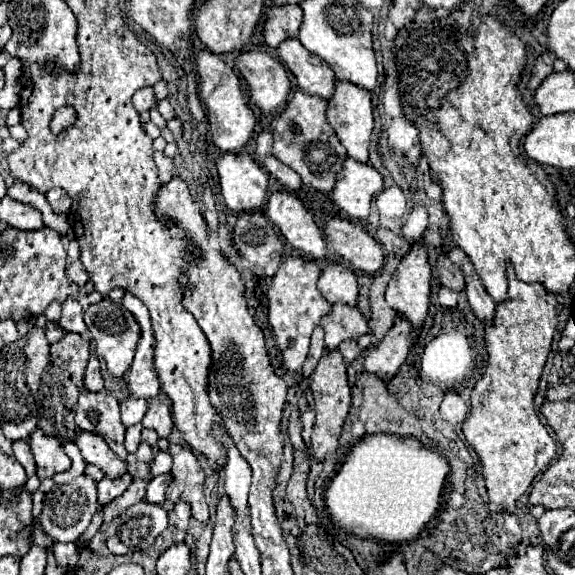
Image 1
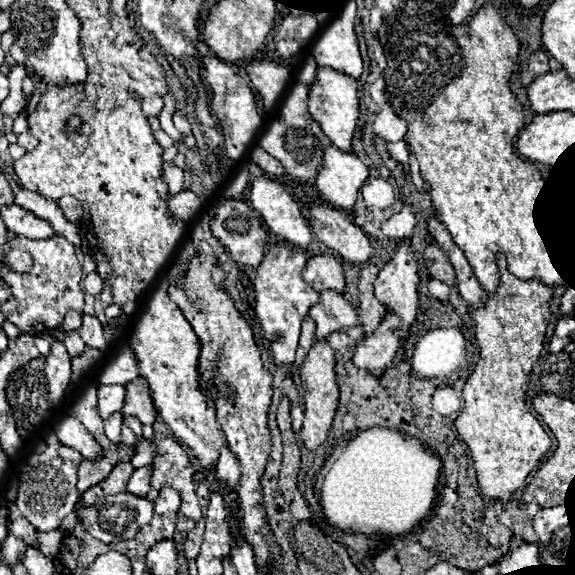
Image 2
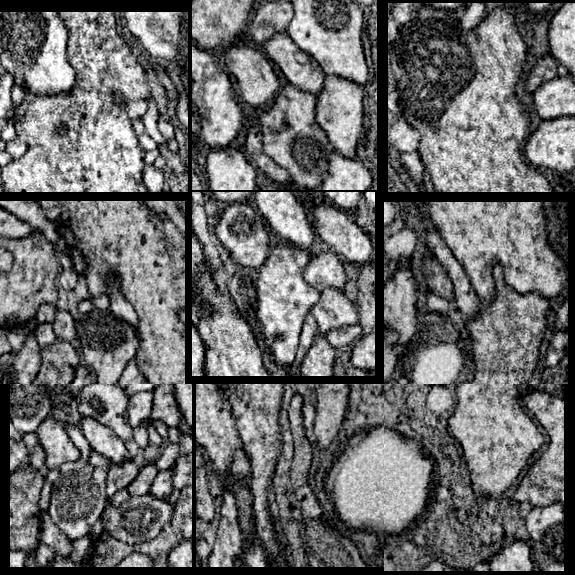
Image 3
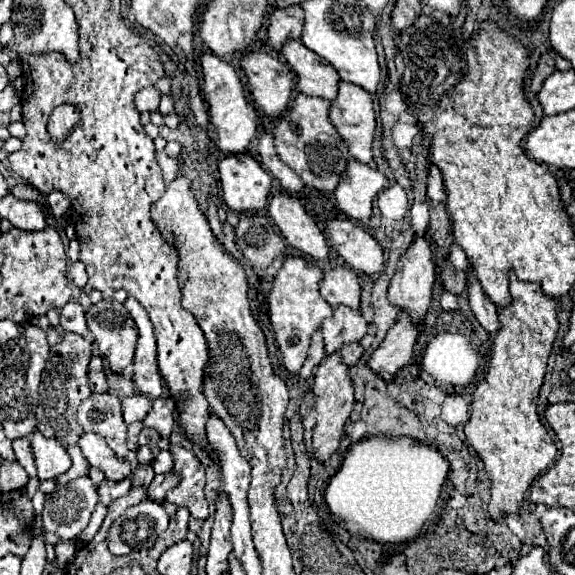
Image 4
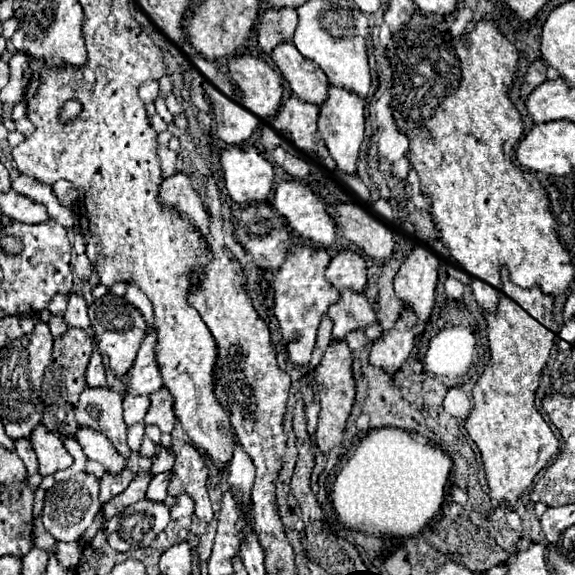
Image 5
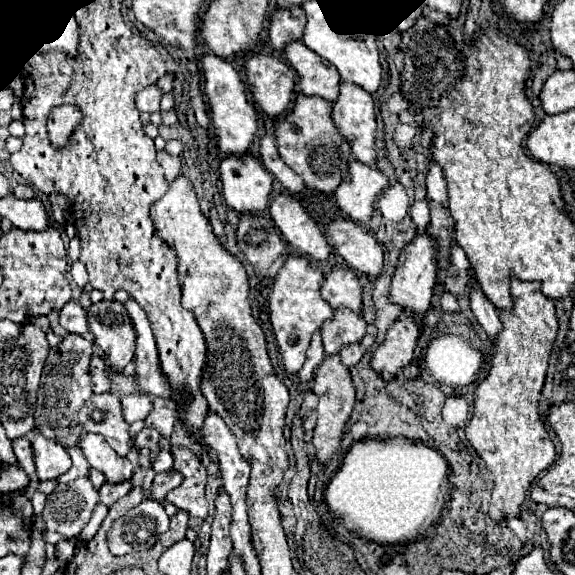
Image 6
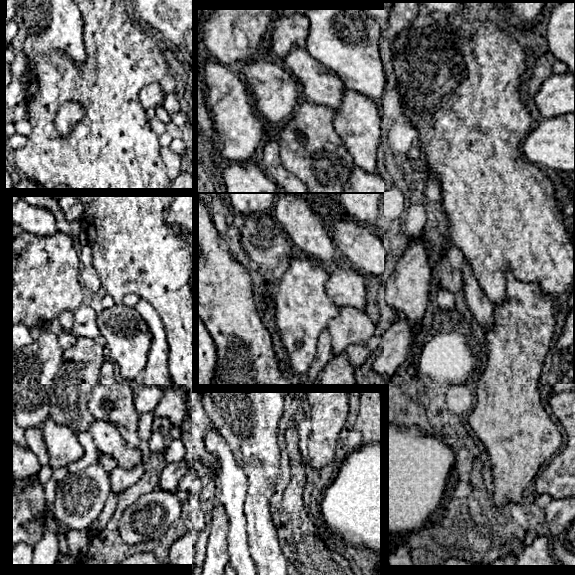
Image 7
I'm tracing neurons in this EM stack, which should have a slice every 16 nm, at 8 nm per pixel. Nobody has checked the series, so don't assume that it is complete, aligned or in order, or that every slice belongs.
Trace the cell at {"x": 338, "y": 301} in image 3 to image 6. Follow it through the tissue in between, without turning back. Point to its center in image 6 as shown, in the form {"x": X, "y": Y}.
{"x": 347, "y": 327}

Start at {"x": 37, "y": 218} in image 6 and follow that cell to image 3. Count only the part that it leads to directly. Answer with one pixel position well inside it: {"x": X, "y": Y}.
{"x": 0, "y": 222}

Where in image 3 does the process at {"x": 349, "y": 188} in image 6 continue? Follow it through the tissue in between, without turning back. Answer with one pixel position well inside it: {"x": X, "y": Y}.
{"x": 348, "y": 181}

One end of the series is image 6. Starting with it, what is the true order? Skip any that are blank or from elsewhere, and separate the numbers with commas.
6, 4, 7, 1, 5, 2, 3

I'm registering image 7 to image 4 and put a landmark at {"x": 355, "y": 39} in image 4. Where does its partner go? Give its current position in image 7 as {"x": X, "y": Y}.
{"x": 361, "y": 48}

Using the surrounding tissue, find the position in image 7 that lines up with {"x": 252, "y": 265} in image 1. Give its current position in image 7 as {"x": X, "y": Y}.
{"x": 259, "y": 267}

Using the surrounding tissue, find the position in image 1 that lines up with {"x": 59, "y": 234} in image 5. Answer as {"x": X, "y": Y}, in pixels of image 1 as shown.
{"x": 53, "y": 241}

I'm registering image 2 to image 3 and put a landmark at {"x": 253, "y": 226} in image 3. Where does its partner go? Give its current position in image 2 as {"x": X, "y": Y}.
{"x": 248, "y": 223}

